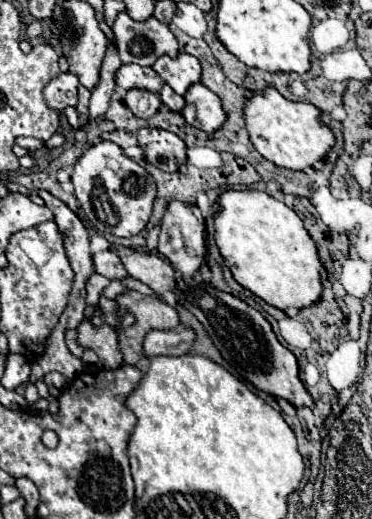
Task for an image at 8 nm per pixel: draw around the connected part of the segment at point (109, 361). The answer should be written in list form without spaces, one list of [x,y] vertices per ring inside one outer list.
[[[83,321],[77,327],[77,343],[83,349],[91,349],[99,355],[99,367],[117,369],[123,365],[123,355],[119,351],[117,333],[111,327],[95,327],[91,321]]]

